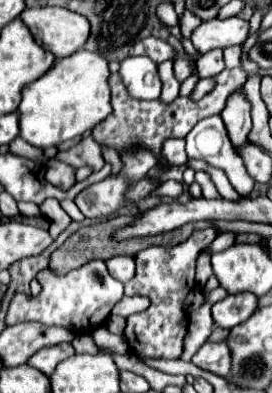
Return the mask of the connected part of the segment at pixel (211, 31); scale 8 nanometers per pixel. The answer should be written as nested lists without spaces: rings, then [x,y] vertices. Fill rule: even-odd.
[[[229,17],[229,19],[211,19],[203,21],[193,31],[193,45],[199,53],[207,53],[215,47],[231,47],[241,45],[249,37],[249,21],[241,17]]]

